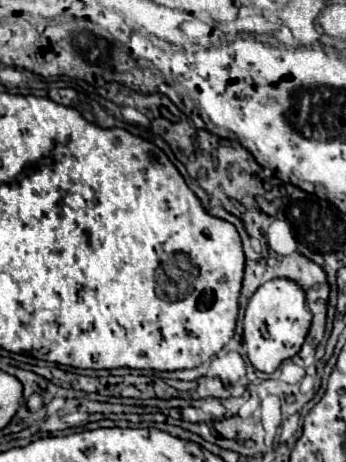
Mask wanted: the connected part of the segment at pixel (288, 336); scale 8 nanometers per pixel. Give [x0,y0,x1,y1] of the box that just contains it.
[243,277,313,373]

